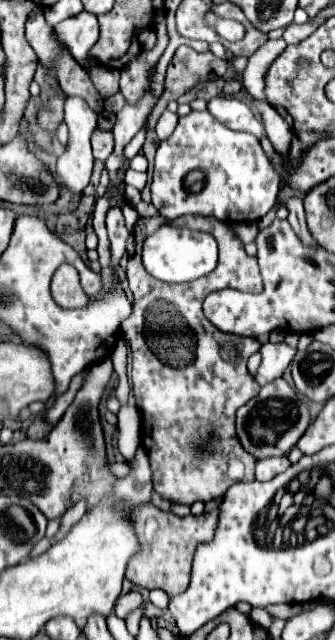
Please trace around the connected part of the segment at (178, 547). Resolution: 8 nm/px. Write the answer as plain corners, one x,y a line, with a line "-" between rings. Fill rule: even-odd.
148,504
146,508
138,508
138,520
134,520
134,528
138,532
138,538
142,540
142,552
130,560
126,578
140,586
140,588
160,588
168,596
176,596
184,592
190,584
190,570
192,570
192,560
196,546
202,542
210,542
214,538
214,532
218,528
218,518
220,510
212,508
200,516
184,516
178,518
174,514
164,514
156,506

